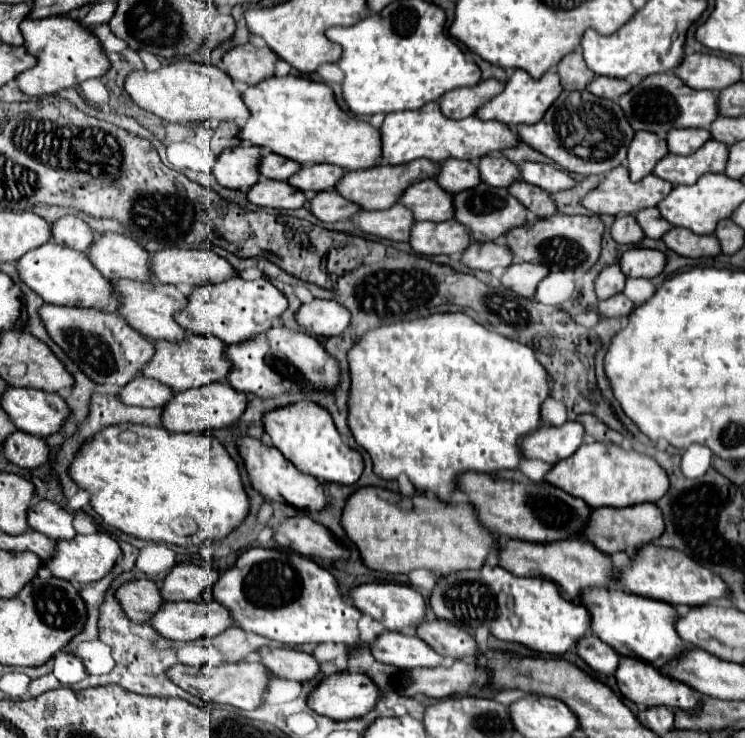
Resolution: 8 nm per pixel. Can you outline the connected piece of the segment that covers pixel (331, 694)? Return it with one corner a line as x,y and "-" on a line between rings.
332,673
324,677
308,695
308,707
334,721
348,721
368,713
380,699
380,689
364,673

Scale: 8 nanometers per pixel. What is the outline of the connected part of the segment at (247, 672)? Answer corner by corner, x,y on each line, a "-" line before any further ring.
224,663
224,665
202,665
202,667
190,667
190,665
172,665
168,669
168,679
188,691
194,697
204,699
206,703
220,703
220,705
232,705
238,709
256,709
262,701
262,693
268,685
270,673
264,669
262,663

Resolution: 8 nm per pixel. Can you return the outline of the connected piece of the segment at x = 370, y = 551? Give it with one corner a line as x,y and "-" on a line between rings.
366,485
356,489
342,509
340,525
346,531
348,539
356,545
362,563
368,569
384,573
410,573
412,569
428,569
434,573
450,573
462,569
480,569
486,563
490,553
496,553
496,537
482,529
476,511
470,503
446,503
428,493
416,493
404,497
402,493
388,491
384,487

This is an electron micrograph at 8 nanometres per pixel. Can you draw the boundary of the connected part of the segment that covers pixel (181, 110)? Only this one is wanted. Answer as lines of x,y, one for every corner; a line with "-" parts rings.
176,61
158,71
134,71
128,75
124,87
138,107
172,123
196,123
206,119
246,121
250,117
242,93
234,87
228,73
206,63

